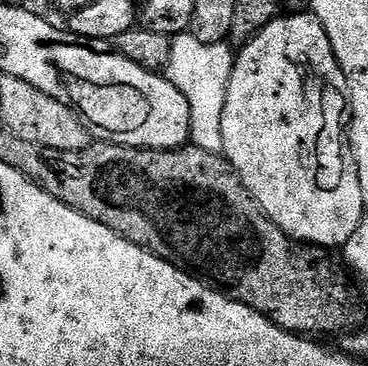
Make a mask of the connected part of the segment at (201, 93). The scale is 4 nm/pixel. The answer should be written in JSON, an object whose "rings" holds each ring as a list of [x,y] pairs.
{"rings":[[[190,33],[175,36],[170,49],[170,61],[166,68],[166,78],[186,97],[192,118],[191,146],[206,149],[206,153],[221,154],[222,109],[226,109],[226,89],[230,81],[234,51],[227,42],[206,45]]]}

